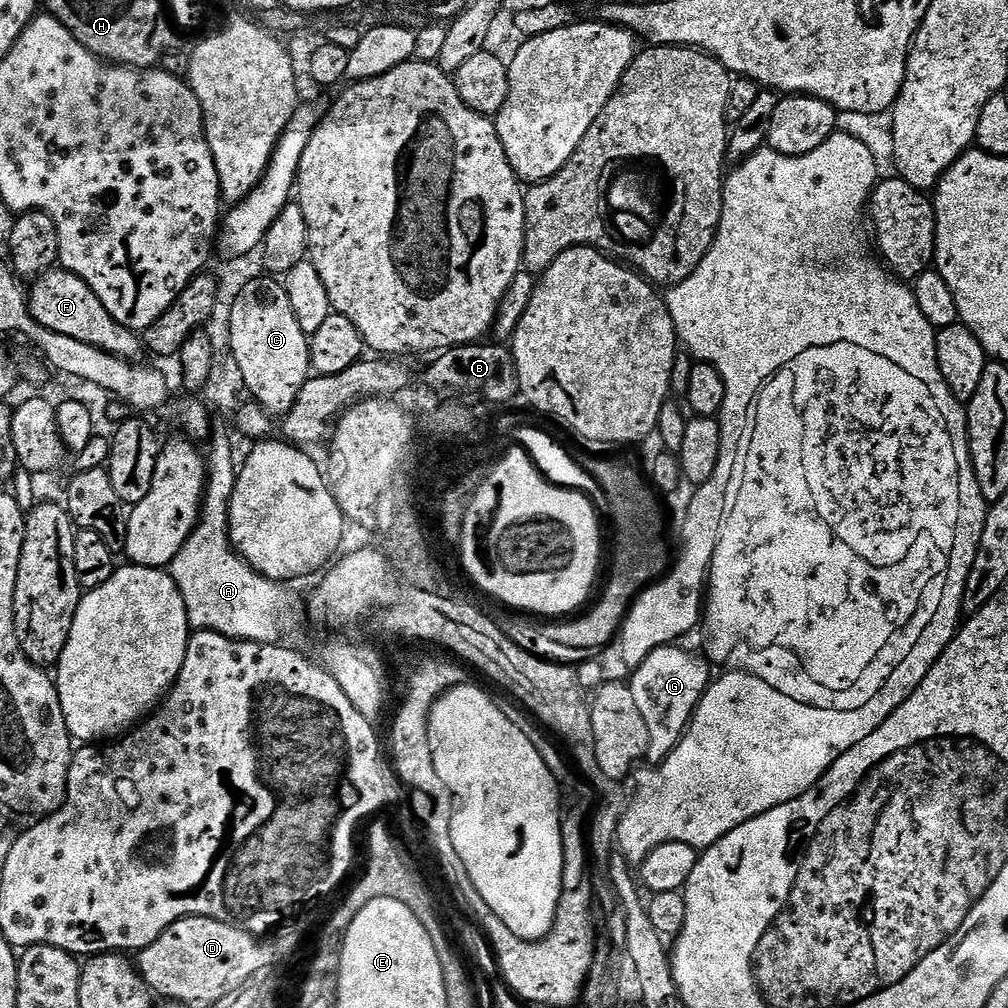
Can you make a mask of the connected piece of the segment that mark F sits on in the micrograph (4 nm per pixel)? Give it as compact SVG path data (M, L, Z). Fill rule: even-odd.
M57 266L50 272L41 272L30 285L32 289L26 292L29 314L47 330L78 339L122 360L136 362L141 359L140 355L145 355L143 339L133 329L118 323L82 278Z

